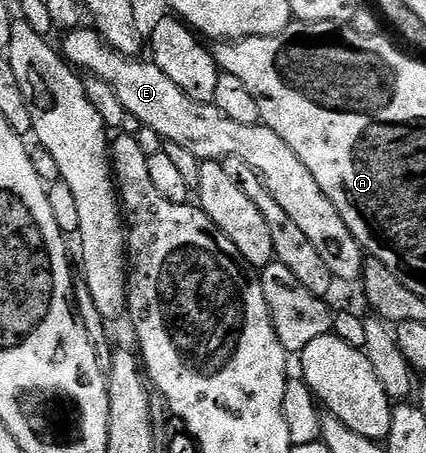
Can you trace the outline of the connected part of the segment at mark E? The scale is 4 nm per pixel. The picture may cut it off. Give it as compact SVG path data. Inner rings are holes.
M77 28L63 35L63 57L77 71L87 72L108 84L114 90L114 96L122 100L122 108L129 119L137 118L140 126L158 132L164 142L179 144L202 160L237 158L250 164L250 168L254 168L257 176L264 181L270 196L278 200L282 212L286 212L288 219L302 228L306 240L310 240L318 256L326 260L326 268L330 268L333 279L352 282L363 275L365 251L356 243L350 228L346 228L346 220L338 216L338 208L330 204L326 192L322 192L314 176L310 176L310 168L298 160L290 144L286 144L278 132L263 124L238 124L222 116L222 112L218 112L211 102L199 102L186 96L186 92L182 92L182 88L178 88L178 84L174 84L174 80L170 80L170 76L166 76L166 72L162 72L155 62L139 62L139 57L119 54L95 29L84 29Z

